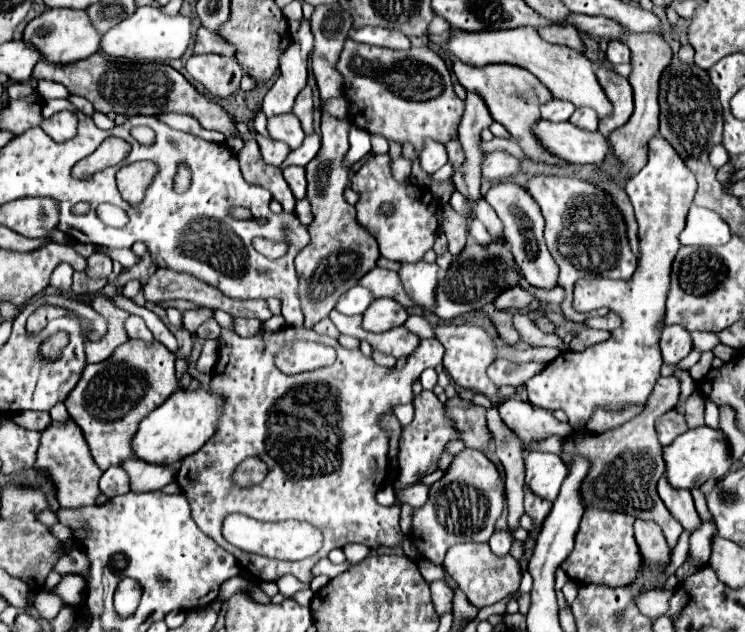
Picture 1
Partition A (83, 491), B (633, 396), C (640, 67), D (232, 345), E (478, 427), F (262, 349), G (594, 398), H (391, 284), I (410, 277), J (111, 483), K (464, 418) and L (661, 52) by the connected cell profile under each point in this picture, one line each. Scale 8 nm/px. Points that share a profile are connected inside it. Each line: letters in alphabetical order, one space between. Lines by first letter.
A
B G
C L
D F
E K
H
I
J

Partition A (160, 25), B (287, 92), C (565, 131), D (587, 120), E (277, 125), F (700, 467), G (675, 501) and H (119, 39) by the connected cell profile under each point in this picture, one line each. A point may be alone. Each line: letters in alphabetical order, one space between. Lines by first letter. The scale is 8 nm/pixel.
A H
B
C
D
E
F
G

